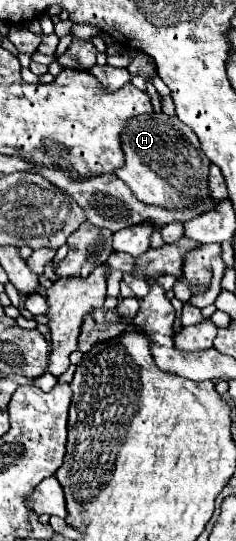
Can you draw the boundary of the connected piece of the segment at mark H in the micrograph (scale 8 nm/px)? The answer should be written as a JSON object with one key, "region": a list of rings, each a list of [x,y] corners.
{"region":[[[163,113],[133,117],[121,133],[121,145],[125,163],[115,169],[115,175],[131,187],[139,201],[167,209],[185,209],[193,203],[187,203],[187,199],[209,199],[207,169],[211,163],[201,149],[199,137],[177,117]]]}

